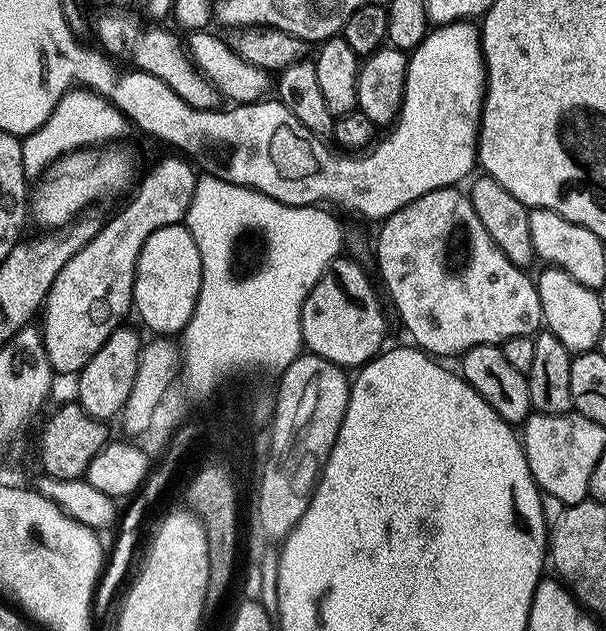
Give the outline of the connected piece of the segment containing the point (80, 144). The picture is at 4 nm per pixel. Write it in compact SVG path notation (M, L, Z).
M84 86L69 89L65 97L51 110L51 118L39 126L31 135L21 140L23 150L23 170L26 177L37 178L50 168L57 160L64 158L69 152L80 152L92 149L94 146L105 146L108 140L117 140L127 129L125 116L116 103L97 96L96 91Z

